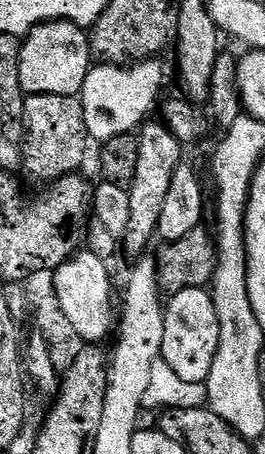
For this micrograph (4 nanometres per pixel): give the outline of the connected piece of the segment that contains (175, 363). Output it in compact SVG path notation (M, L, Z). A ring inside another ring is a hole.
M207 288L183 289L171 294L164 310L164 334L161 358L187 383L207 382L214 367L214 355L220 346L220 320Z

